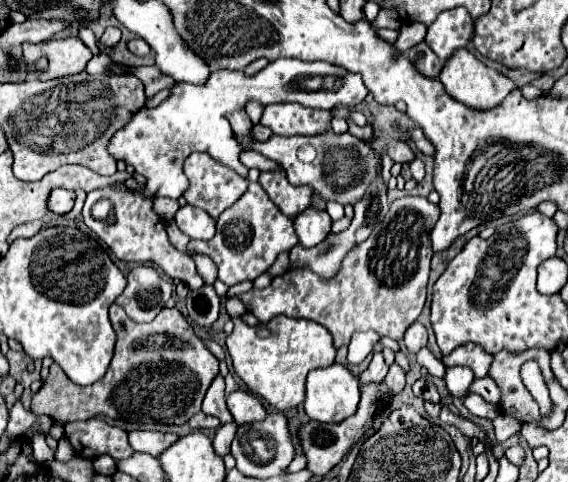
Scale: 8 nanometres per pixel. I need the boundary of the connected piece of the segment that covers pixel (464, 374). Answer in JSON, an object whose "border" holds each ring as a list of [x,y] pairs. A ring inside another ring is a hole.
{"border":[[[447,368],[445,382],[447,382],[447,390],[453,398],[465,400],[469,396],[469,388],[471,388],[471,382],[473,382],[473,372],[469,368]]]}

